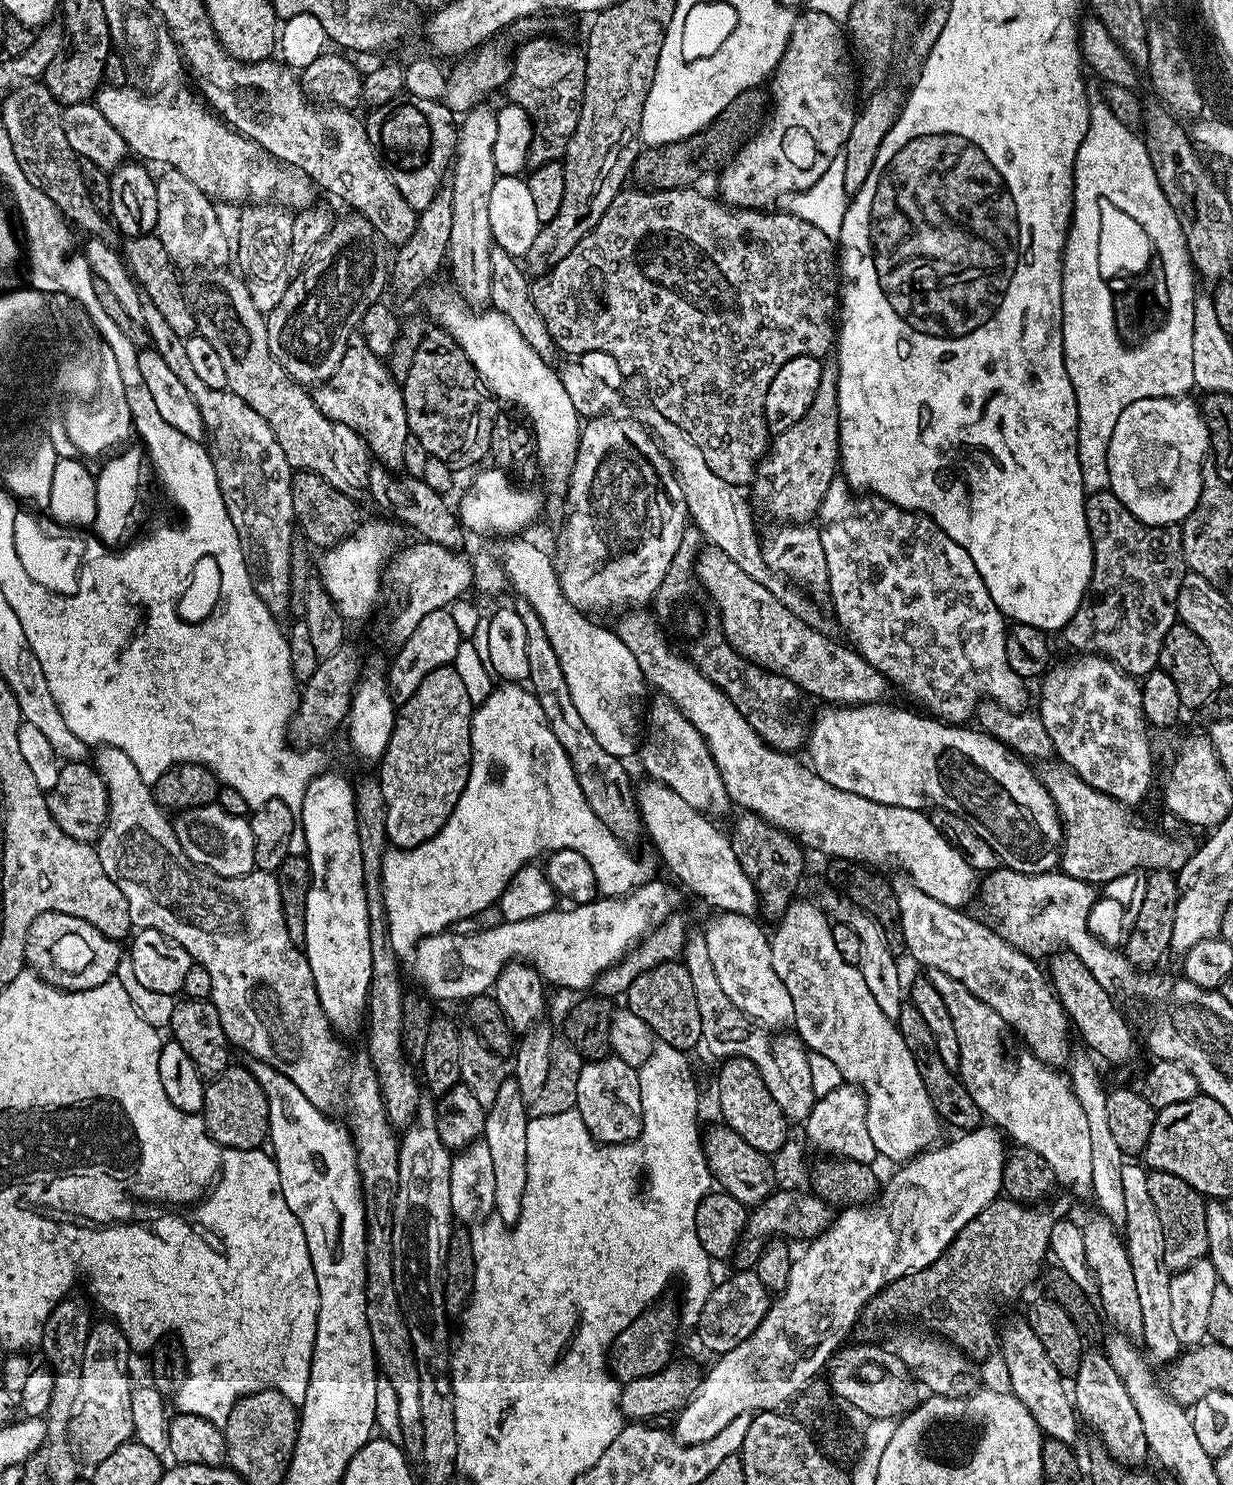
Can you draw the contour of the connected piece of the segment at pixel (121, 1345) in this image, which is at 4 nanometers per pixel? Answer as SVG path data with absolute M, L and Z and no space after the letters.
M93 1323L90 1338L86 1338L86 1354L82 1358L82 1386L74 1398L74 1410L68 1423L68 1435L73 1449L95 1466L102 1458L110 1458L118 1446L133 1439L132 1390L134 1381L128 1377L128 1339L117 1324Z

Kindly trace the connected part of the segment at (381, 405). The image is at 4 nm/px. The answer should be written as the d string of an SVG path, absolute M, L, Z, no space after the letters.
M353 335L340 363L340 369L315 389L318 410L332 424L341 423L360 433L373 457L380 458L383 467L403 469L402 450L406 450L409 436L404 389L389 365L364 344L363 336Z

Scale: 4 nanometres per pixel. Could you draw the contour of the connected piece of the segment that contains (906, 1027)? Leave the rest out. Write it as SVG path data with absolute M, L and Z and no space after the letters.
M910 1002L901 1003L900 1016L894 1021L900 1029L906 1046L914 1054L914 1062L918 1066L918 1074L922 1074L922 1082L926 1086L926 1094L930 1094L930 1102L934 1106L937 1116L945 1125L953 1124L956 1130L971 1130L977 1127L978 1113L974 1098L965 1090L964 1084L960 1081L959 1075L953 1069L942 1062L942 1058L936 1049L934 1034L930 1034L930 1026L926 1026L922 1014Z

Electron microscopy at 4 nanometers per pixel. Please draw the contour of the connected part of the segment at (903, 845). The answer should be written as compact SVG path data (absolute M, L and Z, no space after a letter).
M632 610L629 616L624 616L620 620L620 625L615 625L614 631L620 636L622 642L630 648L634 658L637 659L638 666L641 667L642 674L645 680L657 693L669 696L674 703L676 703L682 714L686 716L697 727L698 732L701 734L702 738L705 739L709 746L710 754L713 755L714 762L717 763L718 770L721 772L722 782L725 783L726 794L729 796L731 803L738 806L741 804L741 809L744 812L752 812L755 816L761 816L767 824L772 824L776 828L781 828L783 832L787 832L790 836L795 836L797 840L800 841L801 845L805 849L811 850L813 848L816 852L825 852L826 855L832 856L836 860L851 860L853 862L859 862L869 866L880 866L876 864L884 864L888 859L892 859L894 863L901 864L903 871L908 875L912 881L918 886L918 890L926 890L926 894L930 894L930 898L938 898L938 902L942 902L946 906L951 908L963 909L965 907L964 903L972 896L972 887L977 887L978 884L978 873L975 872L971 866L968 864L968 860L959 852L954 846L950 846L950 842L946 842L946 838L942 838L942 834L934 826L931 815L925 814L919 808L903 808L902 806L886 806L885 804L879 804L878 802L870 802L870 798L862 798L858 794L850 794L846 790L838 790L838 786L830 786L830 782L826 782L821 776L817 776L815 772L812 771L811 767L807 763L799 764L795 759L795 755L789 754L787 752L780 752L776 748L771 748L764 739L759 736L758 733L750 726L748 719L744 717L743 714L734 706L734 702L731 698L724 693L721 688L714 686L714 682L710 682L705 678L705 676L700 673L699 668L692 663L691 659L679 656L674 649L668 645L668 640L664 637L664 632L659 628L658 625L652 621L652 616L648 610Z

